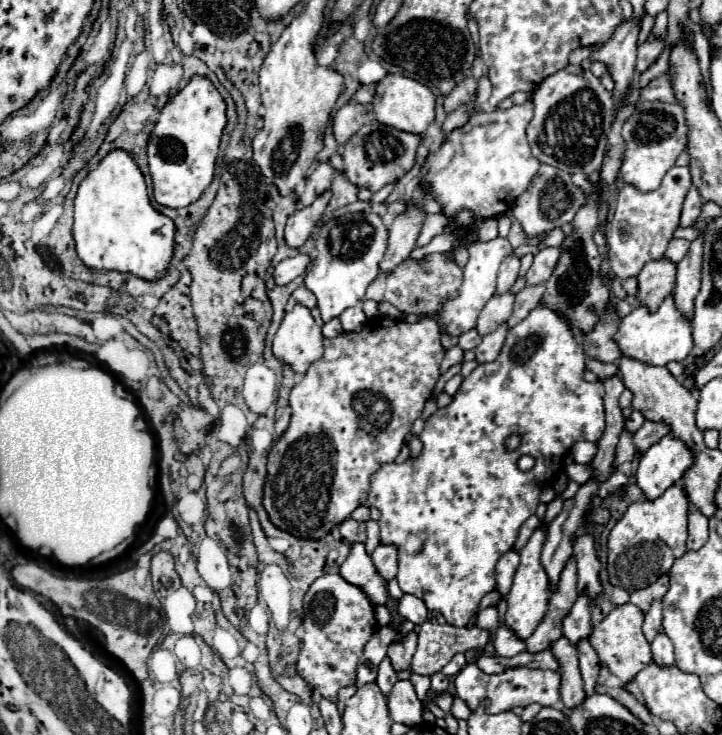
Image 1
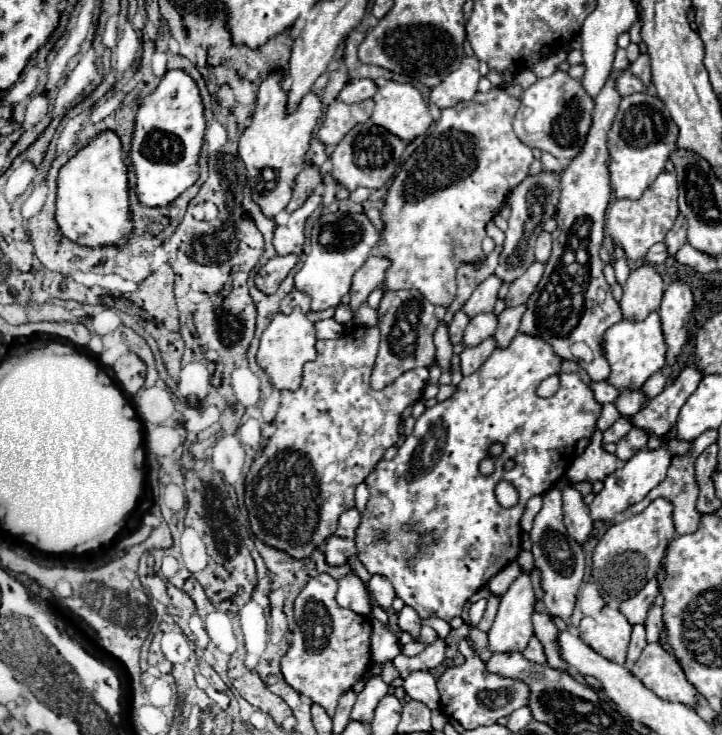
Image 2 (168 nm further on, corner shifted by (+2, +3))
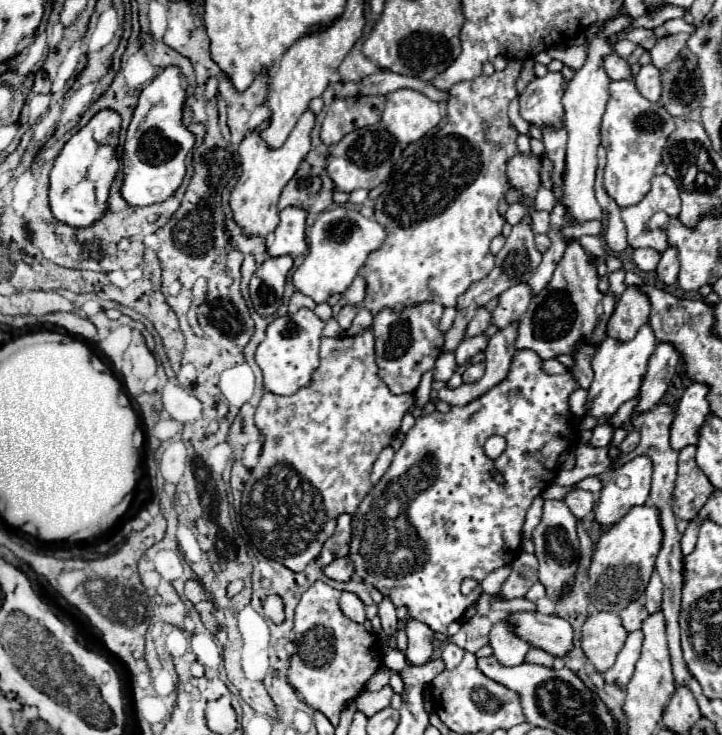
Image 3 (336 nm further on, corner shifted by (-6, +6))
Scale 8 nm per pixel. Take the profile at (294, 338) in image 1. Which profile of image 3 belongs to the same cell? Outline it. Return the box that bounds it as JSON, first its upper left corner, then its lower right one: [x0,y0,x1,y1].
[256,309,324,395]

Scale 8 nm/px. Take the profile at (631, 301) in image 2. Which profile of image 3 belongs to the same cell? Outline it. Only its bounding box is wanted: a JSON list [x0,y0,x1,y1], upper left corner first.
[608,287,650,343]

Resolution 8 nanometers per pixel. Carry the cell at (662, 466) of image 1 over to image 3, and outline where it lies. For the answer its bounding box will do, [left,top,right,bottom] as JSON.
[594,457,652,525]

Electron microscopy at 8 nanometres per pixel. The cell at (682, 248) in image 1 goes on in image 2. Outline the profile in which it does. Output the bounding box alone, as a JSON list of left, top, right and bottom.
[646,242,670,264]

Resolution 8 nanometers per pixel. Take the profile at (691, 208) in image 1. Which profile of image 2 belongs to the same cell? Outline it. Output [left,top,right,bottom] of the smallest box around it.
[664,214,688,256]

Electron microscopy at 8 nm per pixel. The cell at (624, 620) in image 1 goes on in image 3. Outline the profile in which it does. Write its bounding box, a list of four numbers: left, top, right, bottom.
[580,613,628,673]

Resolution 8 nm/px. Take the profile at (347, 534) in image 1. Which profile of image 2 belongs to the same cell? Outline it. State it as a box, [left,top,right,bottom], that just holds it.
[324,536,356,566]

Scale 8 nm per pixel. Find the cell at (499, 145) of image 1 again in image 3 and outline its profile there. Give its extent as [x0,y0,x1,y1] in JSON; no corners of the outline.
[362,59,524,315]

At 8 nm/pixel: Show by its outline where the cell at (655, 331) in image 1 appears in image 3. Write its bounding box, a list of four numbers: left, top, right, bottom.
[586,323,656,425]

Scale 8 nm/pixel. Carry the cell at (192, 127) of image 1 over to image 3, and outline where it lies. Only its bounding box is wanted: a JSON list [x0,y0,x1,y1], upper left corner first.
[120,67,194,207]

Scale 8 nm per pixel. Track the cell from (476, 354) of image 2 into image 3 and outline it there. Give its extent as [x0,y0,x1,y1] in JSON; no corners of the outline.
[462,363,484,383]

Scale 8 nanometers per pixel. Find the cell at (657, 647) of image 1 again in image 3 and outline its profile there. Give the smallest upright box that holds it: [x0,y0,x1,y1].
[644,571,662,613]

